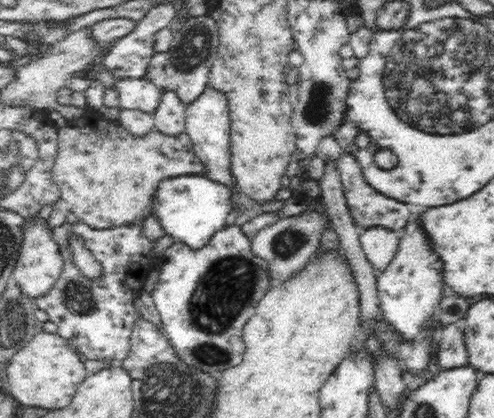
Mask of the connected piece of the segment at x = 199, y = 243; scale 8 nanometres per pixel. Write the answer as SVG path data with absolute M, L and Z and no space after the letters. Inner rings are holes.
M204 174L178 175L160 182L152 199L152 213L166 235L172 236L176 243L181 242L192 250L198 250L224 228L226 216L240 206L240 195L236 187L218 184Z

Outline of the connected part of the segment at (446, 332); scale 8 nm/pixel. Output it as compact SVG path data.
M454 324L443 326L437 336L436 358L440 368L456 369L468 367L468 350L464 342L464 331Z

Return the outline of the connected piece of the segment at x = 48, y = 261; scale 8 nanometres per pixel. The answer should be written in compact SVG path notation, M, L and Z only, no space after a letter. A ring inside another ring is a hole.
M37 217L26 219L23 224L23 239L19 255L12 274L12 281L16 282L20 291L33 300L46 296L48 291L54 288L54 283L59 279L64 264L58 243L52 237L52 231L46 225L46 220Z

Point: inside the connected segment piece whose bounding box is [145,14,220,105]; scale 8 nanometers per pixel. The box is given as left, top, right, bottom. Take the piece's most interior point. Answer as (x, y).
(184, 69)

